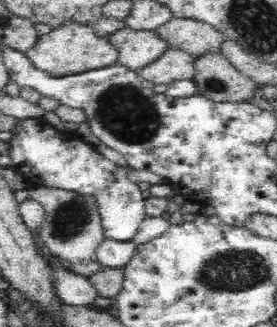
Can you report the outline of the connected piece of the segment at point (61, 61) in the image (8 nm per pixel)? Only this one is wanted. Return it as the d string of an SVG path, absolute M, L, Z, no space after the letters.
M74 22L63 23L51 32L41 35L26 54L31 67L55 78L74 76L77 73L108 67L116 62L117 57L110 40L98 37L92 26Z

